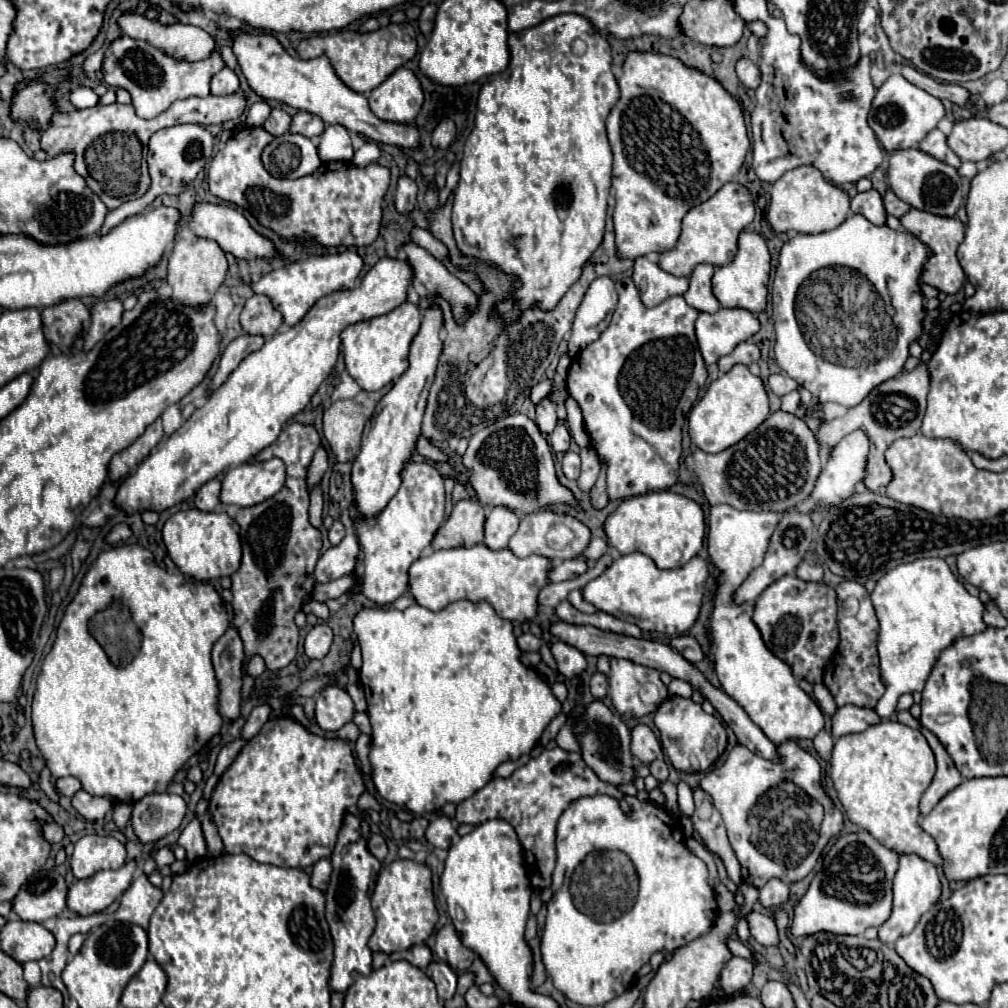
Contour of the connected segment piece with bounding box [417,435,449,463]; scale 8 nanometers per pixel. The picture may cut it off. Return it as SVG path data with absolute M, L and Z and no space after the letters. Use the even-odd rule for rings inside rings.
M425 435L417 437L417 453L423 455L425 459L431 459L431 461L437 461L437 463L449 463L447 453L443 453L439 447L435 447Z

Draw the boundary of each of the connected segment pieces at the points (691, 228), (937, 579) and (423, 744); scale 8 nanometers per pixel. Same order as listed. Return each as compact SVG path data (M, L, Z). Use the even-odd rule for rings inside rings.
M725 183L711 199L693 207L681 221L681 237L673 249L659 255L659 265L671 275L691 275L699 263L711 263L715 267L727 265L737 253L737 235L753 221L755 203L747 187L741 183Z
M917 559L911 563L903 563L895 569L891 569L889 573L885 573L873 593L873 607L879 619L879 663L881 663L881 675L883 675L883 683L885 683L885 695L877 701L875 705L875 713L881 719L889 719L891 713L897 707L897 699L903 693L913 693L913 691L923 691L925 679L929 677L937 655L949 647L957 637L963 635L975 635L981 633L987 625L983 623L981 615L983 615L983 603L979 601L979 597L971 595L951 573L949 565L945 563L945 559Z
M453 601L451 605L447 605L441 611L429 611L421 605L411 605L405 611L397 611L393 607L373 607L373 609L361 609L355 619L353 619L353 631L357 635L357 641L361 645L363 651L363 667L361 667L361 675L359 675L359 683L365 691L369 709L369 721L371 721L371 751L369 751L369 761L373 767L373 783L377 793L401 807L401 809L409 809L413 815L425 815L425 813L433 813L435 809L439 809L445 803L461 803L465 799L469 799L473 793L477 793L477 789L483 789L491 779L493 779L493 771L499 767L499 763L503 761L517 761L519 757L527 755L531 751L531 747L535 745L535 741L541 737L543 729L549 725L549 721L561 711L561 703L553 697L549 685L539 677L537 679L537 671L531 667L525 667L521 663L521 651L517 647L517 639L513 635L513 627L507 619L497 617L497 613L493 611L493 607L485 601L473 603L473 601Z

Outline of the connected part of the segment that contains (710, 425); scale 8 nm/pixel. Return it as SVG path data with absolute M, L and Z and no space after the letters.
M735 365L731 371L715 379L689 413L691 441L705 453L719 453L733 443L741 441L753 429L757 429L769 415L769 399L763 381L749 373L747 365Z

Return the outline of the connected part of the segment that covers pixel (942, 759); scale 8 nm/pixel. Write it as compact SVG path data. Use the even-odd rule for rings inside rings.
M929 733L927 741L929 741L933 753L935 753L935 759L937 759L937 773L935 773L931 785L927 787L927 791L923 793L921 803L919 803L919 809L921 809L923 817L933 811L933 807L941 801L941 797L945 797L951 789L955 789L963 781L963 777L957 771L953 759L945 751L945 747L939 743L939 739L933 733Z

